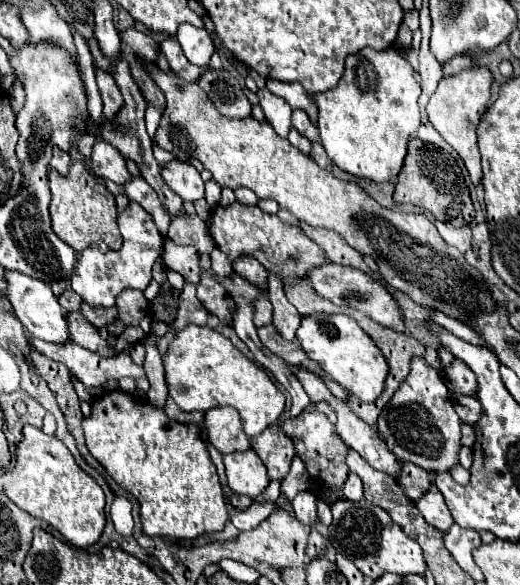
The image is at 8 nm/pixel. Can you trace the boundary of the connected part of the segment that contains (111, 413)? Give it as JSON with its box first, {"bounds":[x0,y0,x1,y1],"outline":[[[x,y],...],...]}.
{"bounds":[82,389,228,539],"outline":[[[114,389],[92,405],[92,415],[82,421],[86,447],[92,457],[108,471],[108,475],[140,503],[140,521],[146,535],[164,535],[172,539],[194,539],[204,533],[218,533],[228,519],[222,487],[216,473],[216,465],[210,459],[206,445],[198,437],[196,425],[182,425],[172,421],[164,409],[156,409],[150,403],[134,403],[130,395]]]}

